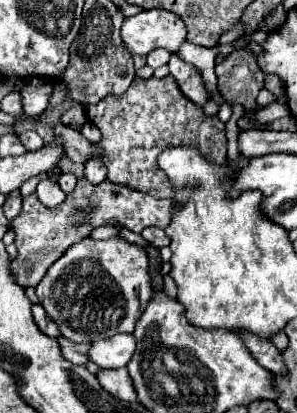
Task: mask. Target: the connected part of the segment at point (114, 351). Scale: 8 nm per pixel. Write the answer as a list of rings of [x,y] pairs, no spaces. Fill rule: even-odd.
[[[114,335],[106,341],[96,341],[90,347],[90,361],[94,361],[102,369],[118,369],[126,367],[136,349],[134,335]]]

